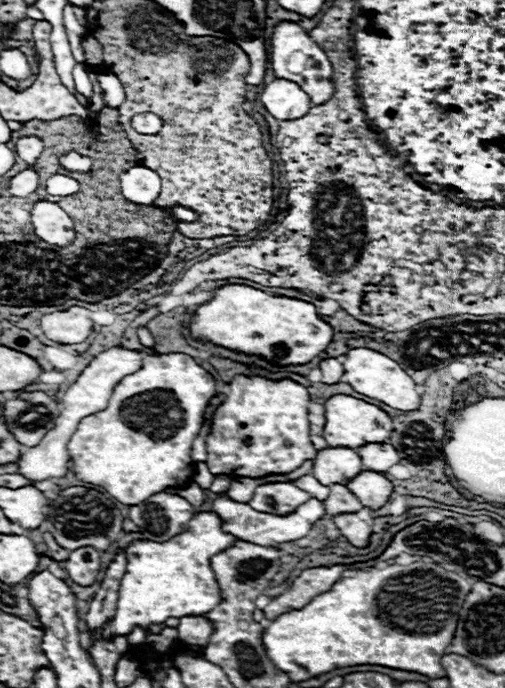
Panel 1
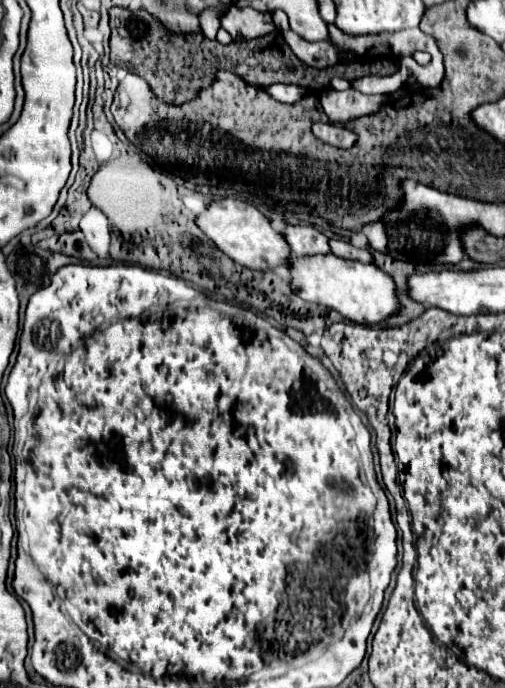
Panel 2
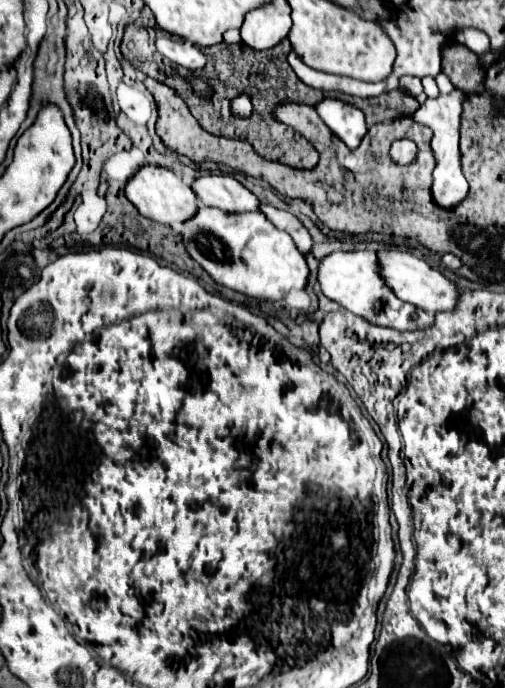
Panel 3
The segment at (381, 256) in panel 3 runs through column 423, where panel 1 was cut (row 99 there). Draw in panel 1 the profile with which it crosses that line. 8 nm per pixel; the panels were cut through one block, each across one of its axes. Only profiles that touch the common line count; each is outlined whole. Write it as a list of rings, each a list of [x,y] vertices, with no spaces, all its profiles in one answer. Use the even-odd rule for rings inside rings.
[[[274,80],[266,84],[264,92],[260,94],[260,102],[276,120],[294,120],[302,118],[310,108],[310,98],[296,86],[294,82]]]

